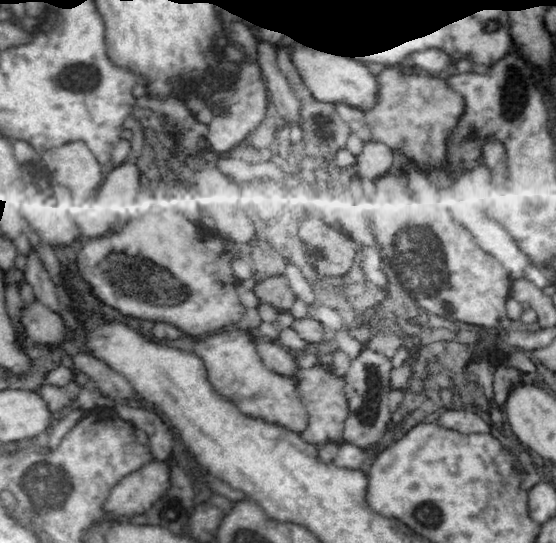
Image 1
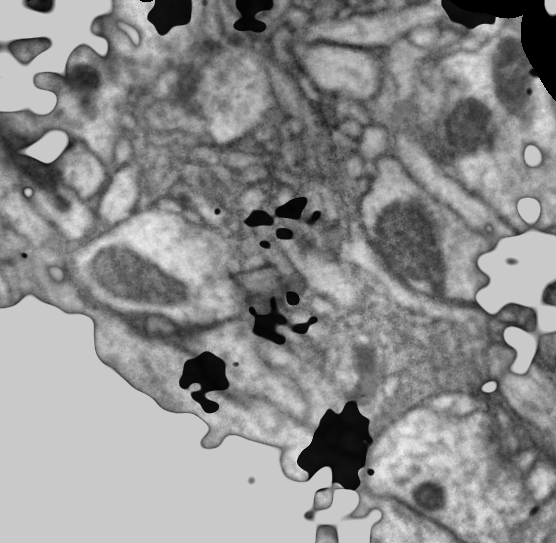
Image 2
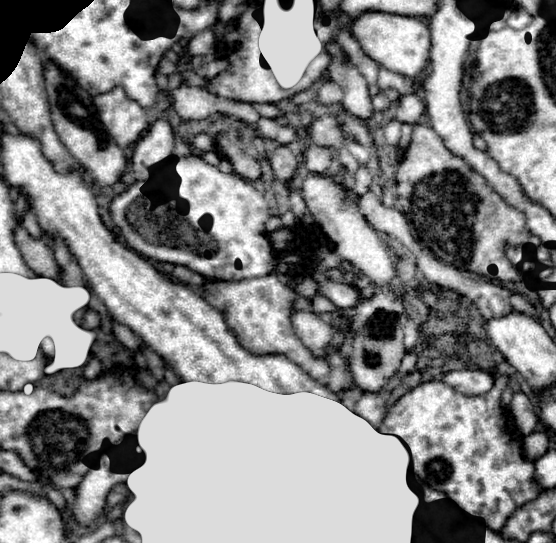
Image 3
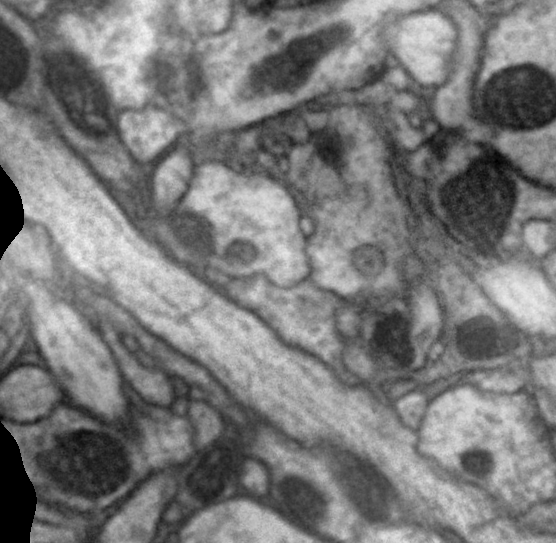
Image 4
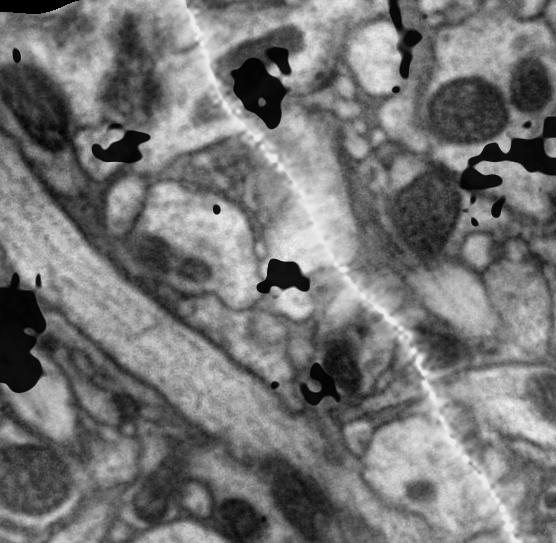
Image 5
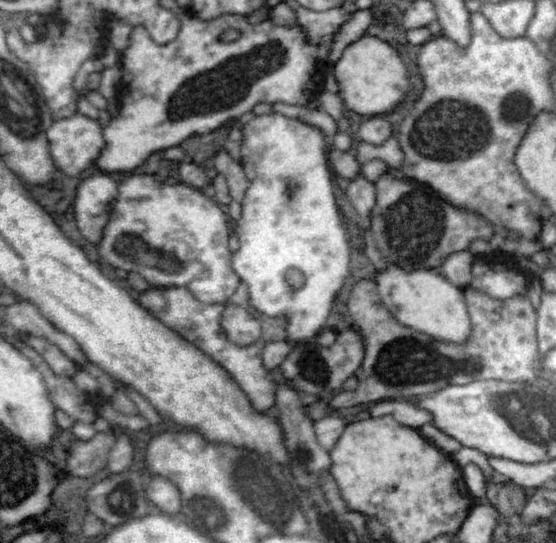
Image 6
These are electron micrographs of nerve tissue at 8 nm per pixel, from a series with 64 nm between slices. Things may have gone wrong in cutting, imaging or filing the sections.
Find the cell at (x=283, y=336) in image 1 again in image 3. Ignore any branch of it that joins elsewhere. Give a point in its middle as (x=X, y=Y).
(x=320, y=305)

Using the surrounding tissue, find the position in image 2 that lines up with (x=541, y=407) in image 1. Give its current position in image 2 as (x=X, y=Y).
(x=537, y=382)

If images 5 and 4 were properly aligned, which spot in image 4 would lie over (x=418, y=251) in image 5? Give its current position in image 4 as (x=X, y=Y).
(x=475, y=241)

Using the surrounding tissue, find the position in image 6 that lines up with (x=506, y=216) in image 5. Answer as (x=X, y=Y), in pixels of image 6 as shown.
(x=490, y=234)

